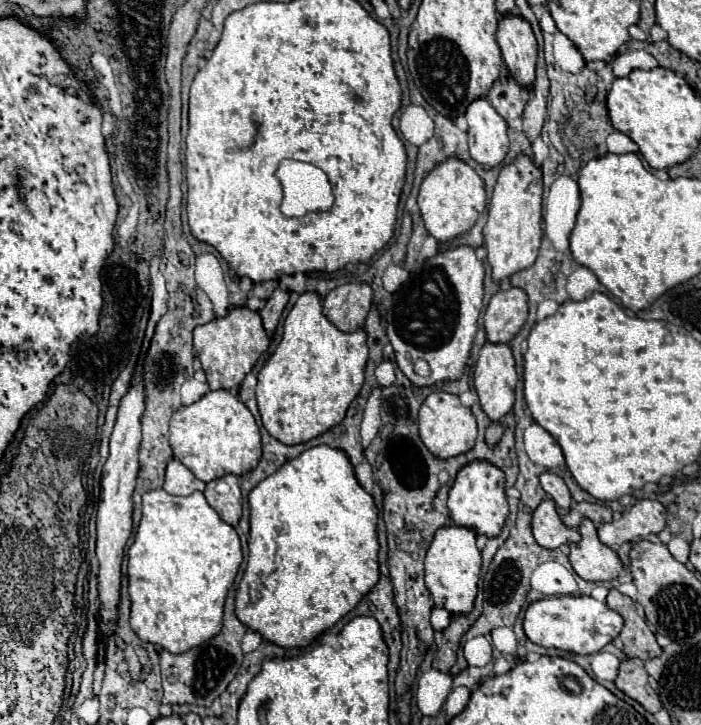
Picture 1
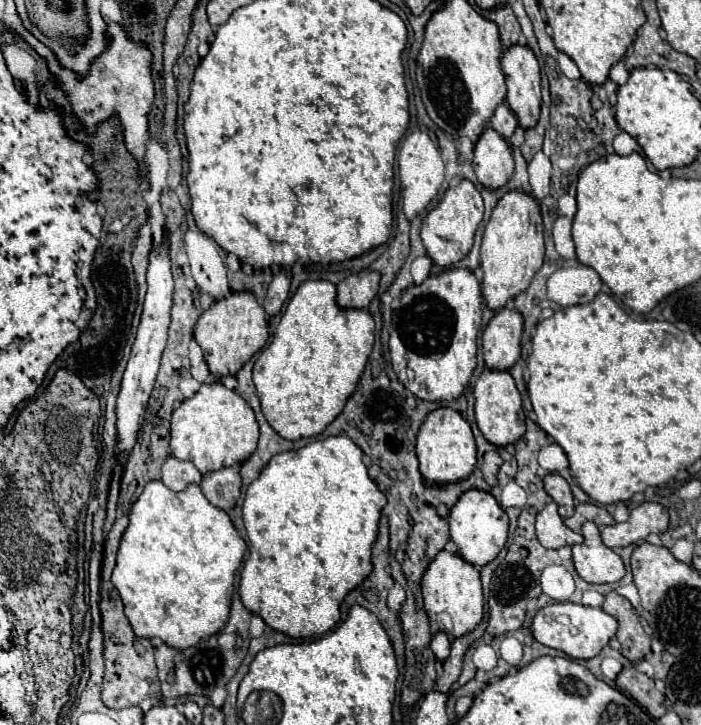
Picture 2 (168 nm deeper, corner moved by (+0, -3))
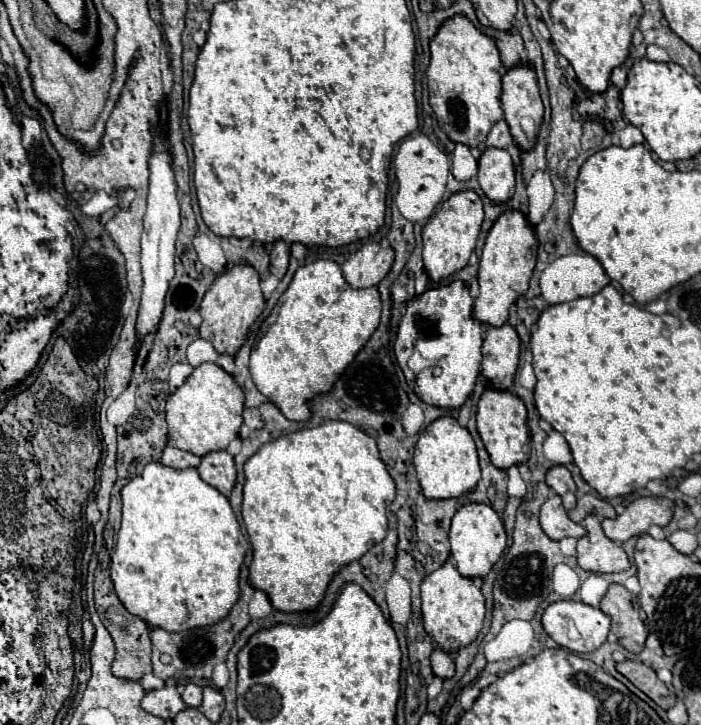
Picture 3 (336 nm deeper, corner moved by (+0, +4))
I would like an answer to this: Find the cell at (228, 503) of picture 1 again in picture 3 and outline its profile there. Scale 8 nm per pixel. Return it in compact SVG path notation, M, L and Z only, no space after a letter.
M226 450L208 452L206 456L202 456L202 462L198 466L198 474L204 482L218 488L226 496L232 492L234 482L236 482L234 460Z

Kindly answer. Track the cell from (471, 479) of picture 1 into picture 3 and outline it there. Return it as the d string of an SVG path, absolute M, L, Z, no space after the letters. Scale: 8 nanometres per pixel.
M468 504L456 512L450 528L452 558L464 578L486 578L506 548L506 532L500 516L486 504Z

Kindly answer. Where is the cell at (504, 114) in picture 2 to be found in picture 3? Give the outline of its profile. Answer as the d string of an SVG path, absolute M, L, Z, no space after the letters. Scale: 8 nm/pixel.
M504 120L498 122L498 124L490 130L490 134L488 134L486 142L484 142L484 146L488 146L488 148L508 148L510 144L512 144L512 136L510 136L508 124L506 124Z

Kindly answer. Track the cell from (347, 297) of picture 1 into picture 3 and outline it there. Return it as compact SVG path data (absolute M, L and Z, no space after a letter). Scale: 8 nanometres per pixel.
M366 242L344 264L342 272L352 288L370 288L380 284L394 262L394 250L386 242Z

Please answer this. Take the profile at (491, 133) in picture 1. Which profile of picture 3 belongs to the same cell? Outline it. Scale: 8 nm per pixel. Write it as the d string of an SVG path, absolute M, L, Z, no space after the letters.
M488 148L478 160L478 182L486 198L504 204L514 194L514 164L506 150Z

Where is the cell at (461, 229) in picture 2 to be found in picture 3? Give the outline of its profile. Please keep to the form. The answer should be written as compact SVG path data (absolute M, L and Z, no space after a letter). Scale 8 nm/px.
M464 190L452 194L442 204L442 208L428 220L428 224L422 230L422 242L424 242L422 260L424 260L424 270L432 282L440 282L442 278L452 276L454 272L462 270L468 264L468 258L478 242L482 218L484 212L480 196L472 190Z

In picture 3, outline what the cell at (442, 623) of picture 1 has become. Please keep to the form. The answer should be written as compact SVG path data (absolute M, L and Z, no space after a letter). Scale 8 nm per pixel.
M434 650L434 654L432 654L432 672L434 672L434 676L438 676L442 680L452 678L454 672L456 672L452 658L448 654L444 654L442 650Z

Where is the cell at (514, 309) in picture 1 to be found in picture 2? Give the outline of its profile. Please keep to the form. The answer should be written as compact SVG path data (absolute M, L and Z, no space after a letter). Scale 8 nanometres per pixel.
M498 309L482 333L486 367L510 369L520 357L524 319L516 309Z

